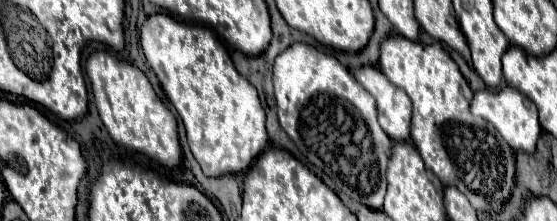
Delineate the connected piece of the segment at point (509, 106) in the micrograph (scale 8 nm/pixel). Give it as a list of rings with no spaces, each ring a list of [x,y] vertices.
[[[504,87],[496,93],[476,91],[474,101],[470,105],[470,111],[472,111],[472,115],[490,121],[514,151],[524,151],[524,153],[534,153],[536,151],[536,141],[540,137],[538,111],[536,111],[536,105],[530,103],[530,99],[524,93],[520,93],[518,89]]]

